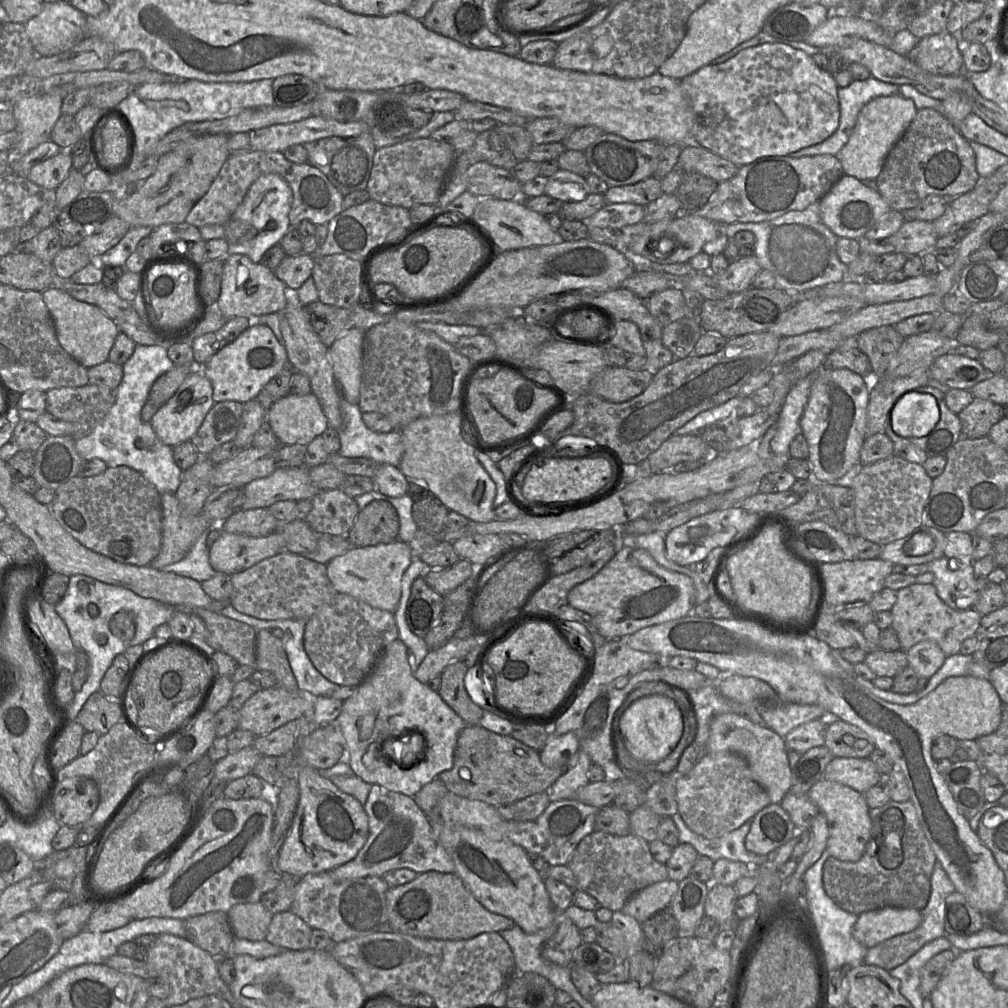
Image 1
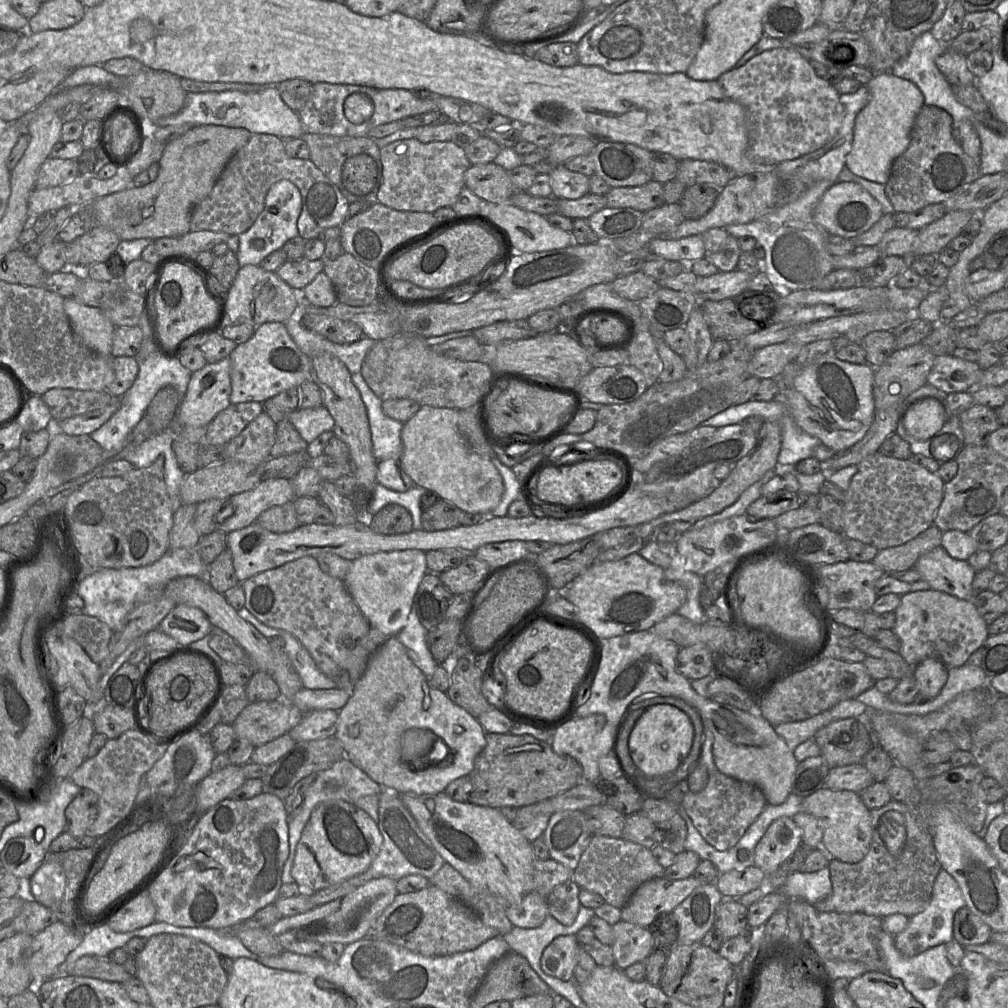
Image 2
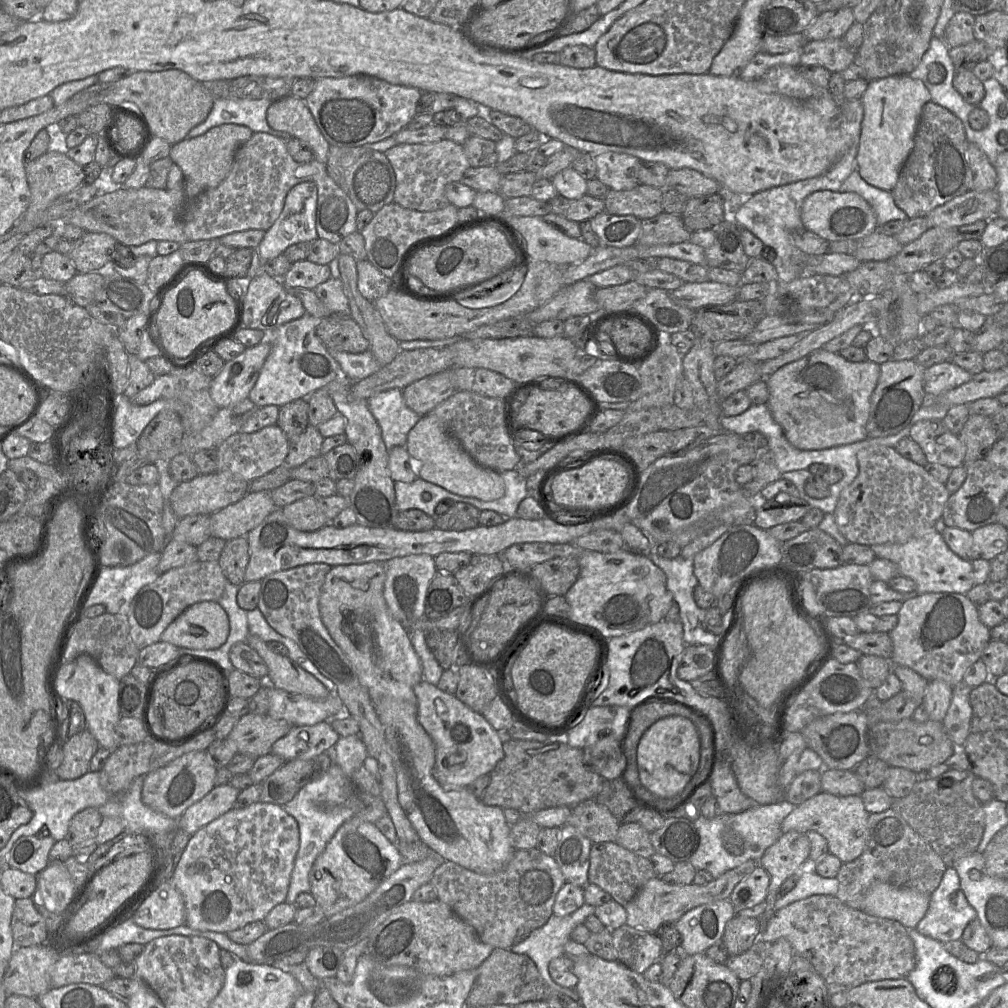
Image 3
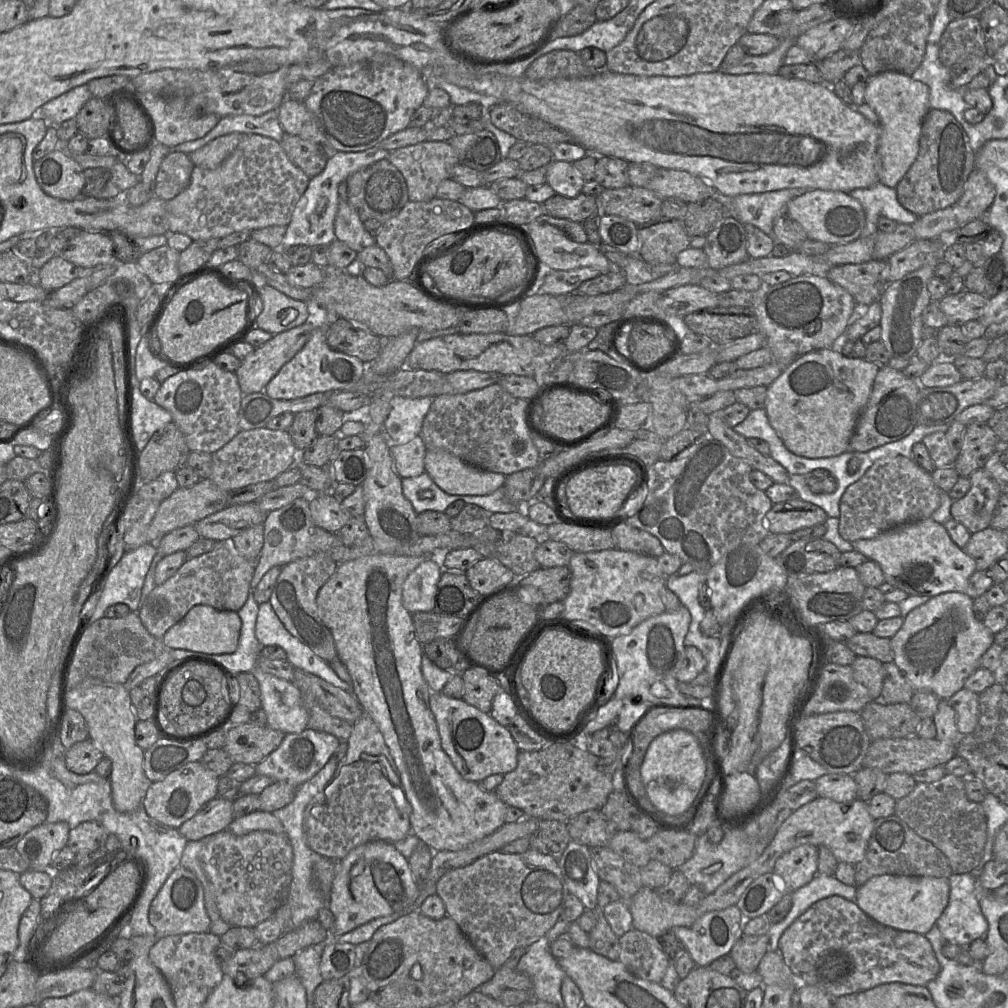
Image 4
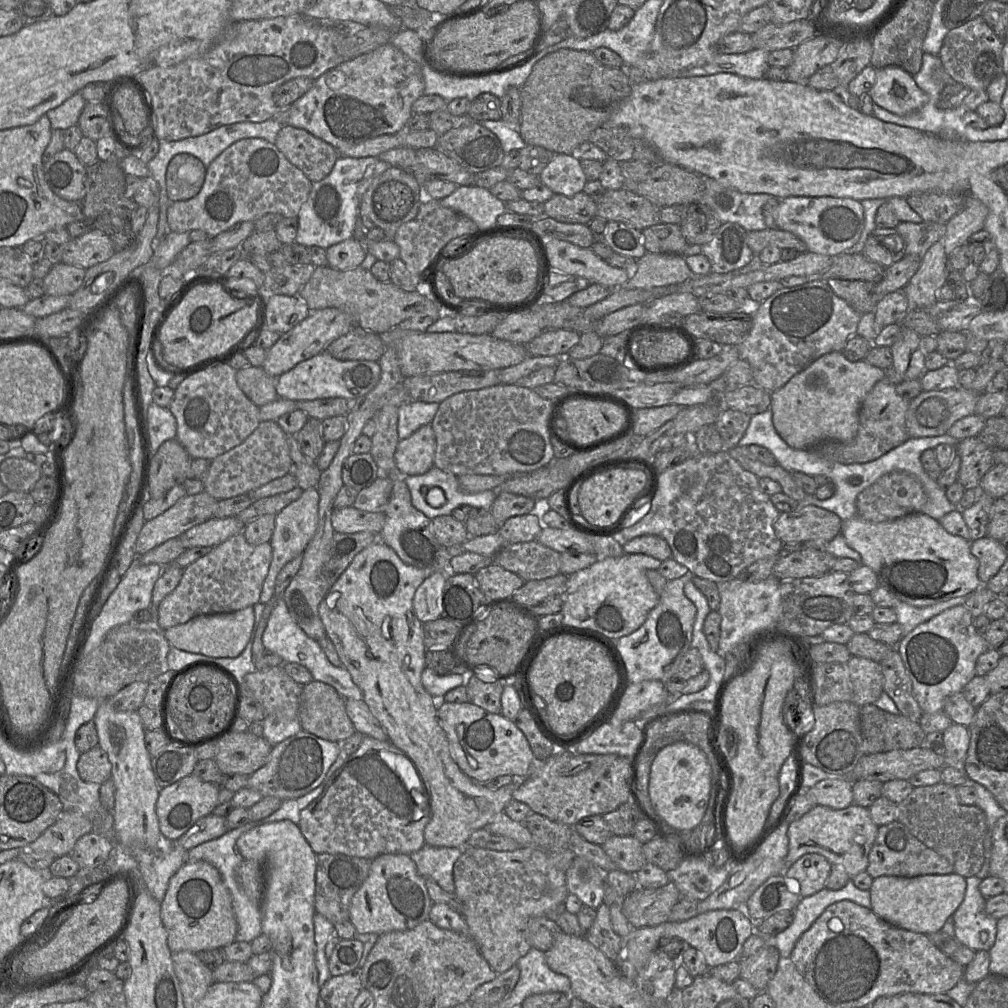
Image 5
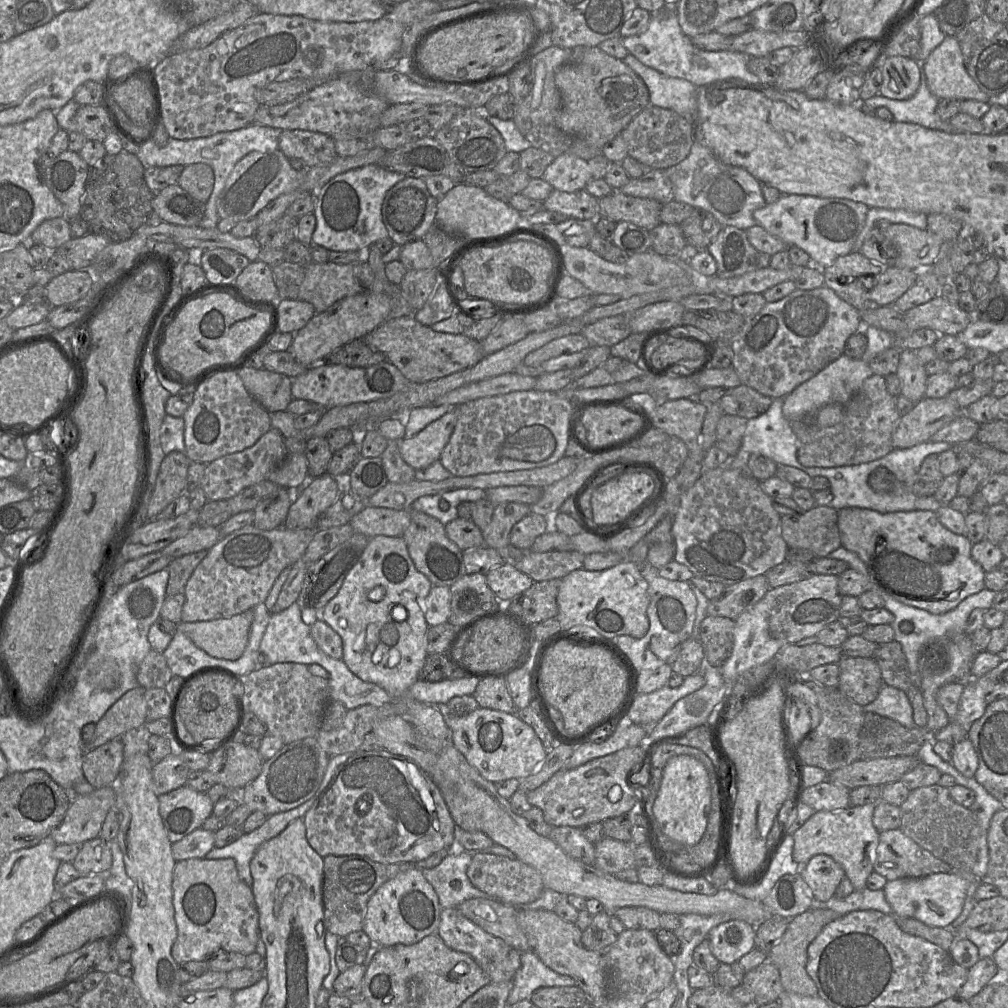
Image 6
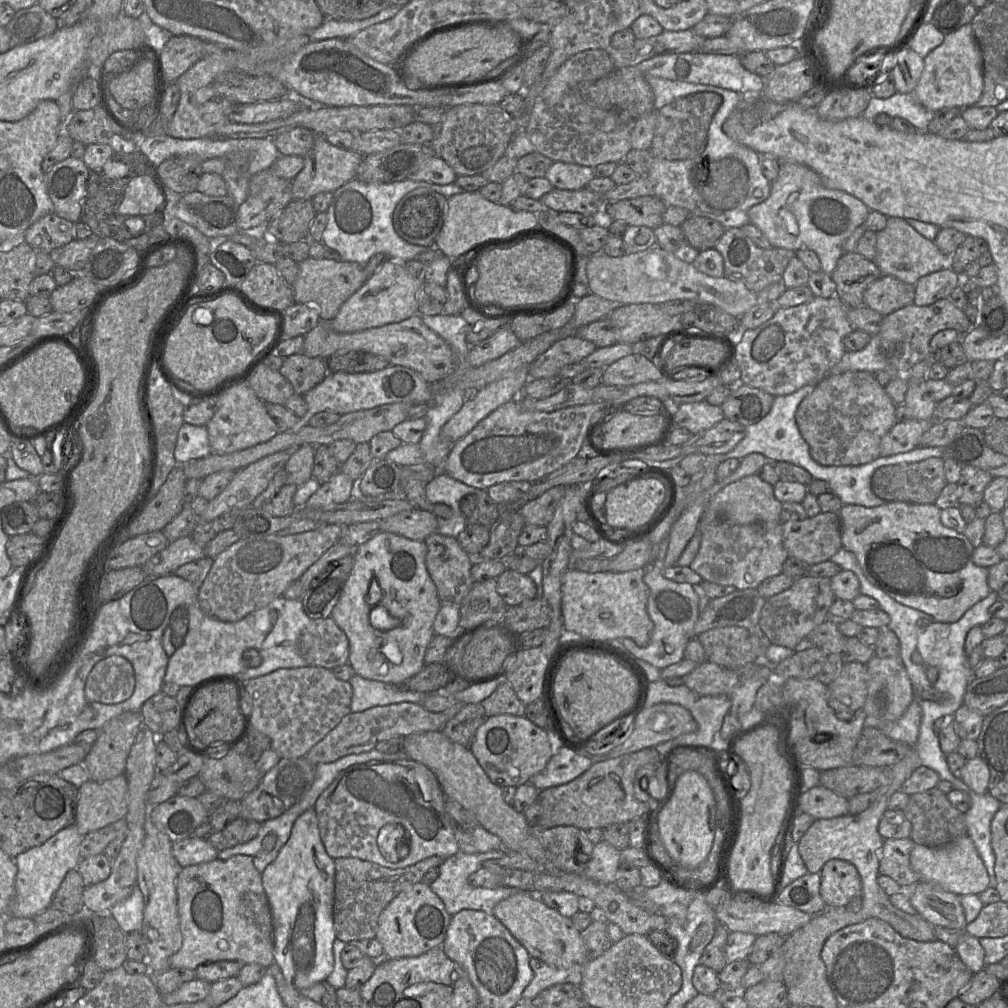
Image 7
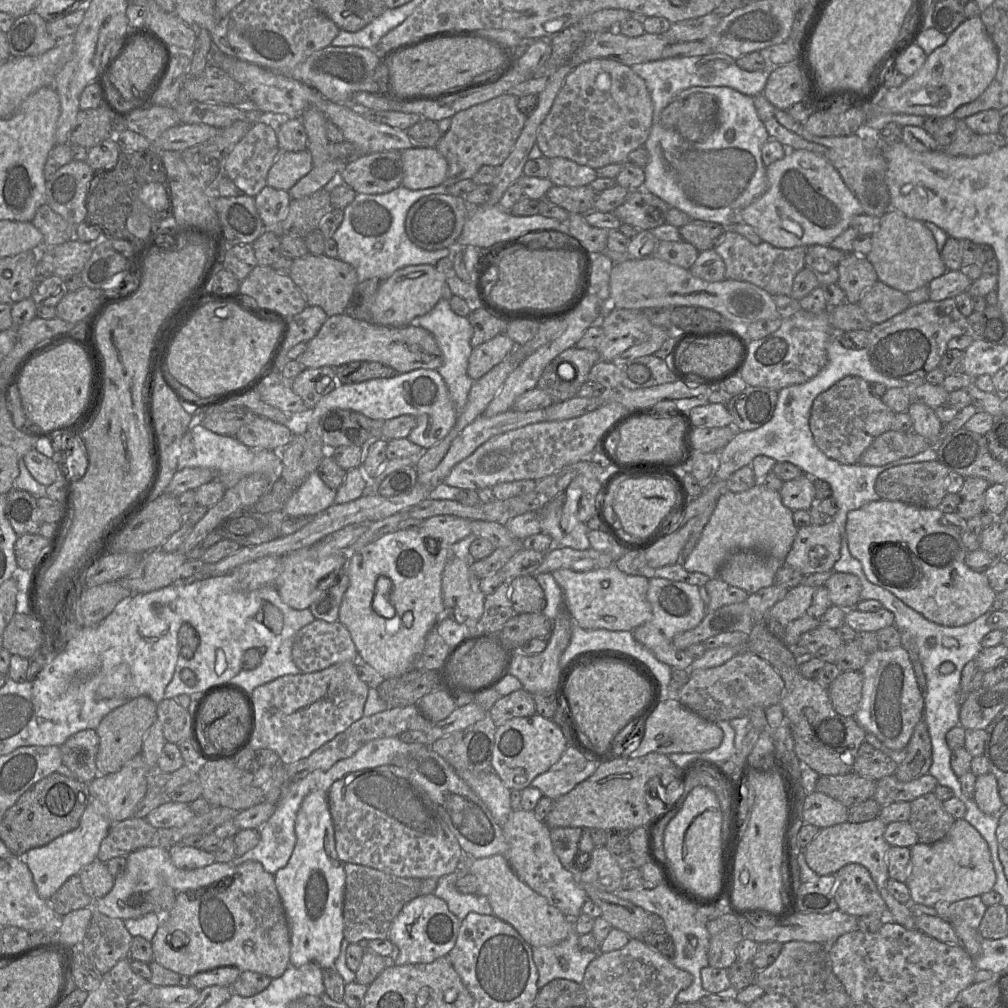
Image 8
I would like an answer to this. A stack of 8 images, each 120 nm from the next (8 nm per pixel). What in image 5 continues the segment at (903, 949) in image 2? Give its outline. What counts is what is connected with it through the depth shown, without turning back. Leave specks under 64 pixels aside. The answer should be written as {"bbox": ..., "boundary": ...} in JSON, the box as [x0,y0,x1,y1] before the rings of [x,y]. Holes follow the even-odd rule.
{"bbox":[952,876,997,952],"boundary":[[[972,876],[966,879],[965,896],[952,915],[954,937],[974,952],[989,952],[994,945],[997,933],[997,920],[985,911],[986,899],[979,890],[982,879]]]}

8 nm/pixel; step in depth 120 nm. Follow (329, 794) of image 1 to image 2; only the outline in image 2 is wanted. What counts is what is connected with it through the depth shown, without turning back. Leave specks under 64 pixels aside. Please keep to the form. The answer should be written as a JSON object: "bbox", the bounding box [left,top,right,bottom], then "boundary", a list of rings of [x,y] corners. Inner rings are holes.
{"bbox":[291,800,382,895],"boundary":[[[343,800],[323,802],[312,811],[302,831],[291,875],[301,893],[312,895],[365,872],[378,854],[382,841],[376,822],[356,805]]]}

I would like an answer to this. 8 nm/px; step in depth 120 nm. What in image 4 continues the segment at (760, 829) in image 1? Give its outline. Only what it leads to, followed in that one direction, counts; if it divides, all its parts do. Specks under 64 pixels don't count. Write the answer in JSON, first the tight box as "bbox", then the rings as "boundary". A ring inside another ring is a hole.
{"bbox":[772,844,817,893],"boundary":[[[804,844],[785,853],[776,861],[772,873],[783,881],[782,892],[793,893],[807,885],[817,875],[817,848]]]}

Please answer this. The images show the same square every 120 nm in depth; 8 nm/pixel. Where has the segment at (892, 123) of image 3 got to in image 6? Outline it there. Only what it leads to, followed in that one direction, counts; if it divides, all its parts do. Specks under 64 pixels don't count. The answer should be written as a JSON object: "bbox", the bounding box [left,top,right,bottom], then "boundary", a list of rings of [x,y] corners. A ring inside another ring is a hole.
{"bbox":[878,56,920,99],"boundary":[[[903,56],[880,57],[878,64],[882,74],[880,94],[890,99],[911,98],[920,86],[920,71],[915,60]]]}

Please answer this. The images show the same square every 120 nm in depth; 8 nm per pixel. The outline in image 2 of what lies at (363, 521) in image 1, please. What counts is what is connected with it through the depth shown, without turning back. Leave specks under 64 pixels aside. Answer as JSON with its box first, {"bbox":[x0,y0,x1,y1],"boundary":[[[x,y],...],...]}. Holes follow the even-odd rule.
{"bbox":[368,504,413,535],"boundary":[[[388,504],[368,519],[369,527],[382,535],[405,534],[413,530],[411,514],[398,504]]]}

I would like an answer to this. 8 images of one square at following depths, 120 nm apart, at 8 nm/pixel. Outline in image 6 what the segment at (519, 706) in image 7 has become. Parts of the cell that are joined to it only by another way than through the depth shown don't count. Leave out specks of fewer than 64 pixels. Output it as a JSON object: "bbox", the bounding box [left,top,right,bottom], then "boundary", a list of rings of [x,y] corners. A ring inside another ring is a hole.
{"bbox":[473,678,522,714],"boundary":[[[487,678],[487,679],[479,680],[478,686],[477,686],[475,692],[473,693],[473,697],[476,699],[479,706],[483,707],[483,708],[498,710],[498,711],[502,711],[502,712],[509,713],[509,714],[517,714],[518,710],[522,710],[522,709],[516,708],[516,706],[513,702],[513,699],[509,693],[509,690],[507,687],[507,682],[504,679]]]}

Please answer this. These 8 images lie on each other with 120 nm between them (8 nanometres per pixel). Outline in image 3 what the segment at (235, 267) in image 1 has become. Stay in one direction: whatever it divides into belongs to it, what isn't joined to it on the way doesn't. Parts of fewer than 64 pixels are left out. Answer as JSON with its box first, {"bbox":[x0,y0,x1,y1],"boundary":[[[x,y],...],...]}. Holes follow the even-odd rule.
{"bbox":[243,271,306,330],"boundary":[[[265,271],[250,279],[243,303],[243,326],[257,330],[273,330],[306,314],[302,302],[288,293],[280,279],[268,275]]]}

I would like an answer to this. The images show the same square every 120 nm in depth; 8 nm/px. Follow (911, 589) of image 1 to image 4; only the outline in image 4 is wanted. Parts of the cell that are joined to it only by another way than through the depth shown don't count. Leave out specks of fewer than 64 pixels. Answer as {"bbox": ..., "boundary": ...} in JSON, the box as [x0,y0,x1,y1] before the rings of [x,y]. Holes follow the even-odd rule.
{"bbox":[891,592,994,701],"boundary":[[[946,592],[931,597],[911,610],[903,619],[900,630],[891,638],[893,662],[914,691],[933,693],[939,700],[948,701],[964,688],[966,679],[980,667],[983,654],[994,643],[993,633],[979,621],[973,611],[973,599],[965,592]]]}

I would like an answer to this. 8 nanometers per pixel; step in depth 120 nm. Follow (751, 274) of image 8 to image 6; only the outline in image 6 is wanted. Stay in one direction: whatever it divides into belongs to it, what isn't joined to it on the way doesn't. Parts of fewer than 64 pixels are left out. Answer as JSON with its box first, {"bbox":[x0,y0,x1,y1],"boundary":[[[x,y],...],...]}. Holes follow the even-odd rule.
{"bbox":[706,226,771,278],"boundary":[[[724,226],[706,248],[717,263],[717,274],[731,278],[770,266],[771,255],[752,246],[746,231],[735,226]]]}

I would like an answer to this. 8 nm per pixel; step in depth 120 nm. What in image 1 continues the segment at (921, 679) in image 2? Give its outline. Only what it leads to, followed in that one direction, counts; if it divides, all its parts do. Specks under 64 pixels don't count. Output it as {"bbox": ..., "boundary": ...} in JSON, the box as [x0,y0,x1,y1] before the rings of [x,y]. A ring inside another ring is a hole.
{"bbox":[907,640,946,679],"boundary":[[[931,640],[921,641],[907,652],[908,666],[920,678],[930,679],[943,665],[946,655],[937,643]]]}

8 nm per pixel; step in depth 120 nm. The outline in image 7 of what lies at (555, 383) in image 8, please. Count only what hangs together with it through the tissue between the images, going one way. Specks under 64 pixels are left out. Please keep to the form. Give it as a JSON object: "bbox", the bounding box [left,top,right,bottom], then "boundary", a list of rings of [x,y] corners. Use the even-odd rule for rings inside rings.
{"bbox":[528,335,596,379],"boundary":[[[570,335],[551,345],[528,367],[529,379],[559,375],[560,370],[576,363],[596,350],[596,345],[578,335]]]}

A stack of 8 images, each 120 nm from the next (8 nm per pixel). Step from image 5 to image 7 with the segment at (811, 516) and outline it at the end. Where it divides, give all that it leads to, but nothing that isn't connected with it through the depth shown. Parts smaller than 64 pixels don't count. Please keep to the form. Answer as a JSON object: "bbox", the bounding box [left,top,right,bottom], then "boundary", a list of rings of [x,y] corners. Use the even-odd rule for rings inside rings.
{"bbox":[783,512,842,566],"boundary":[[[820,512],[804,520],[783,522],[783,545],[790,557],[809,566],[830,560],[842,547],[838,514]]]}

